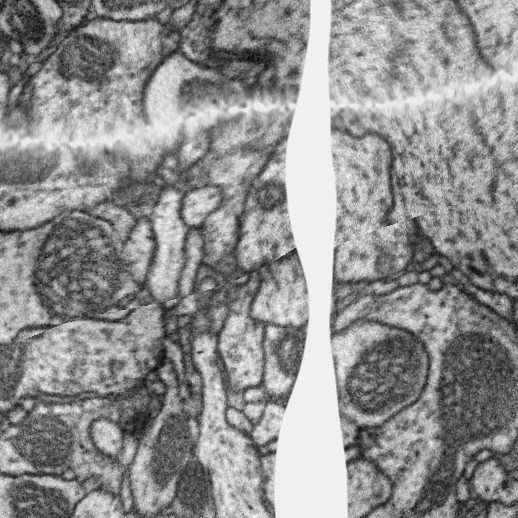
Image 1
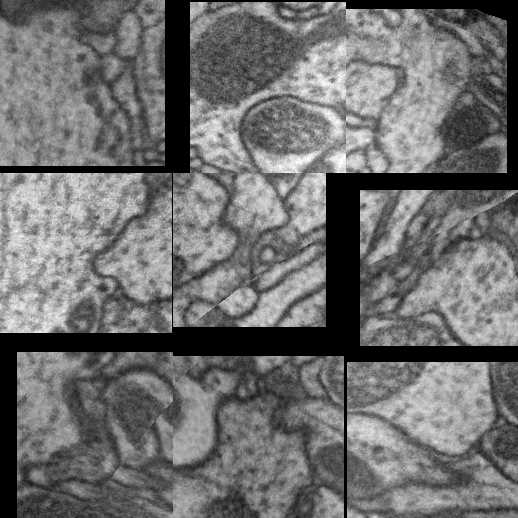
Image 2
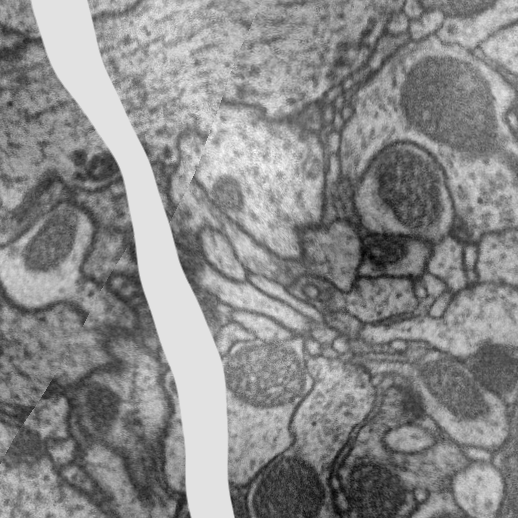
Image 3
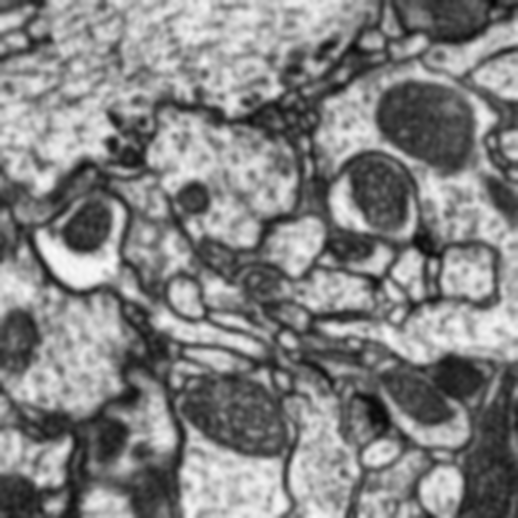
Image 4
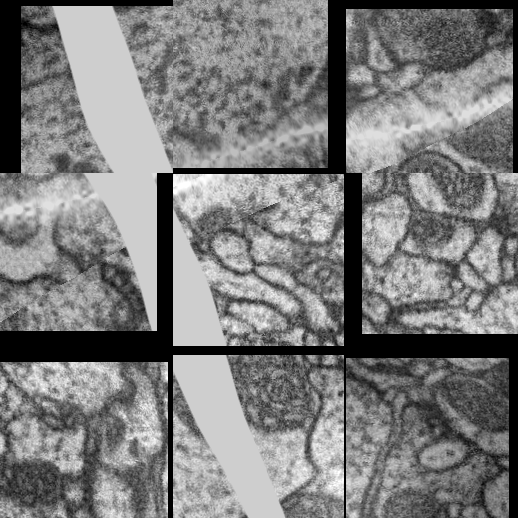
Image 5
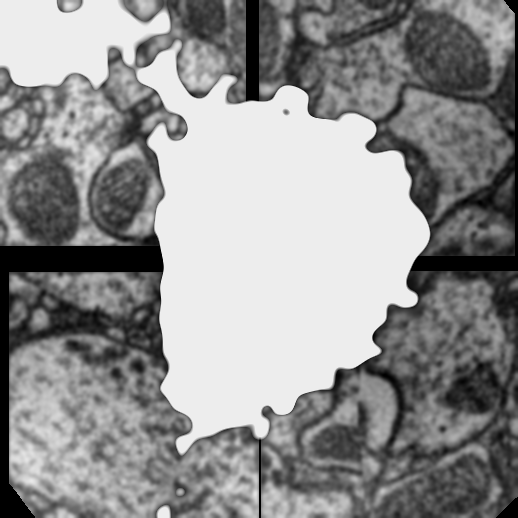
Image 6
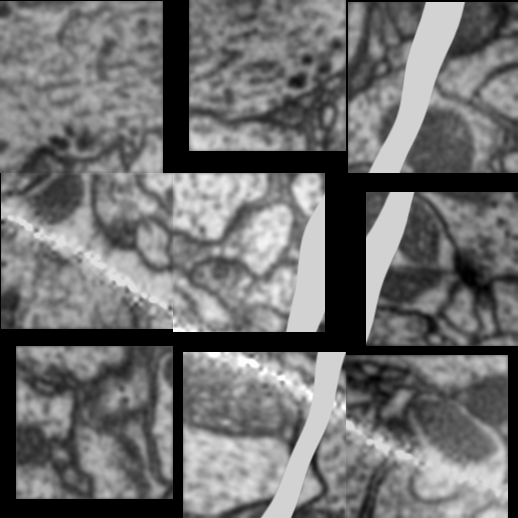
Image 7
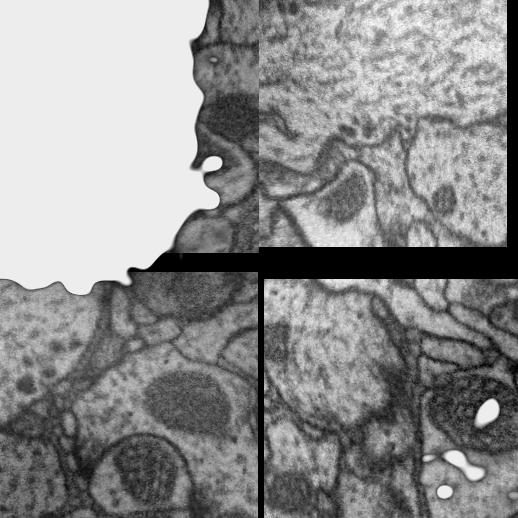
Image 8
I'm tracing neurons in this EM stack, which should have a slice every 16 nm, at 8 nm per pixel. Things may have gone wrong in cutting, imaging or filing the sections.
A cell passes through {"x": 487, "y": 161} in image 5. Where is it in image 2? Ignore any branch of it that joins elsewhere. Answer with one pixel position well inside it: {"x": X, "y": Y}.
{"x": 249, "y": 52}

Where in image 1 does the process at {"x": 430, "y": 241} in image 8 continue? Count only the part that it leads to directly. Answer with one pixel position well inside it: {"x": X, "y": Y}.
{"x": 197, "y": 204}

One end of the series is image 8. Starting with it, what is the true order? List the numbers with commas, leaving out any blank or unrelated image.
8, 7, 6, 5, 4, 3, 2, 1

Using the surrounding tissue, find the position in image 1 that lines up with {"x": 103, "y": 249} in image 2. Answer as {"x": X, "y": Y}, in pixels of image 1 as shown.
{"x": 391, "y": 162}

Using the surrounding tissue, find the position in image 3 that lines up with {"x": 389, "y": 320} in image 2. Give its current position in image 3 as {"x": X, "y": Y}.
{"x": 302, "y": 355}

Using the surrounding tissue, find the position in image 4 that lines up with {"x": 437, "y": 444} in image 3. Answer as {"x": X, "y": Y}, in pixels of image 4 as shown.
{"x": 403, "y": 452}

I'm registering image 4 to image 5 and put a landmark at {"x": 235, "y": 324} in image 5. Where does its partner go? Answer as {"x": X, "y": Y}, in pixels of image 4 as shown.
{"x": 191, "y": 367}

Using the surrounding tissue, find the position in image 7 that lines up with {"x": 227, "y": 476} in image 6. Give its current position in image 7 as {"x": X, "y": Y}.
{"x": 101, "y": 102}

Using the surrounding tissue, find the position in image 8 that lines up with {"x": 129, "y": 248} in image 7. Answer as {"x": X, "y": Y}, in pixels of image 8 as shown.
{"x": 409, "y": 288}

